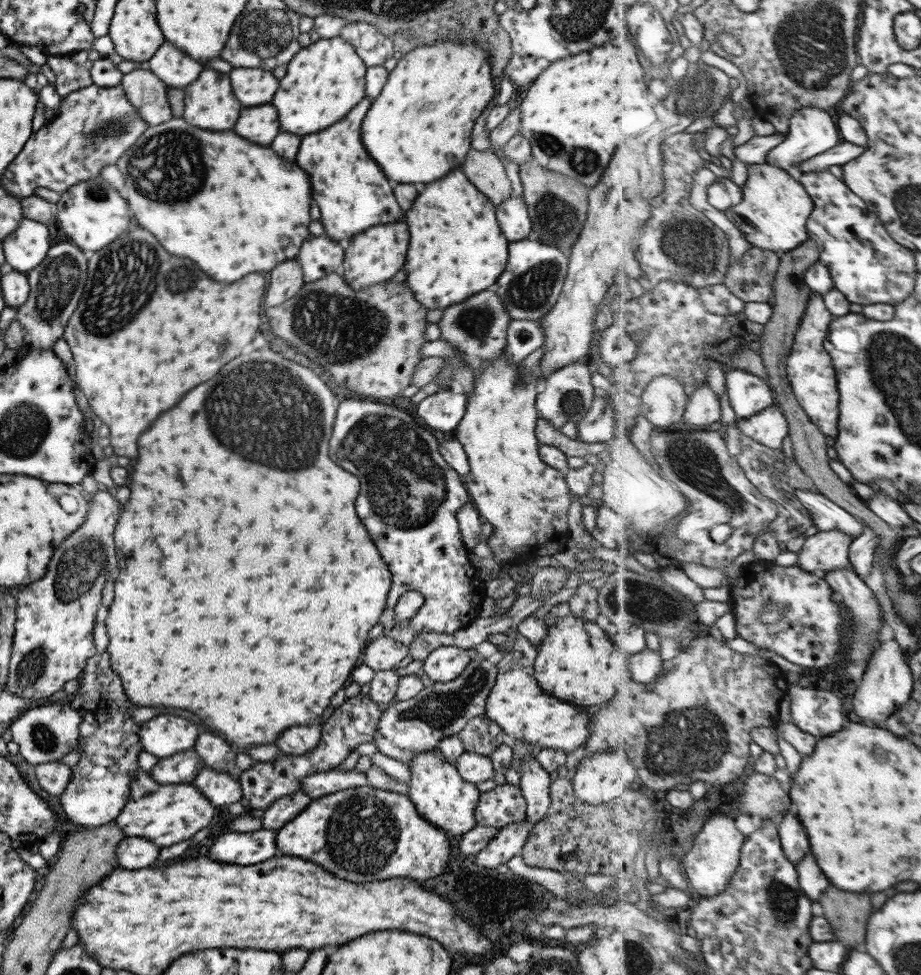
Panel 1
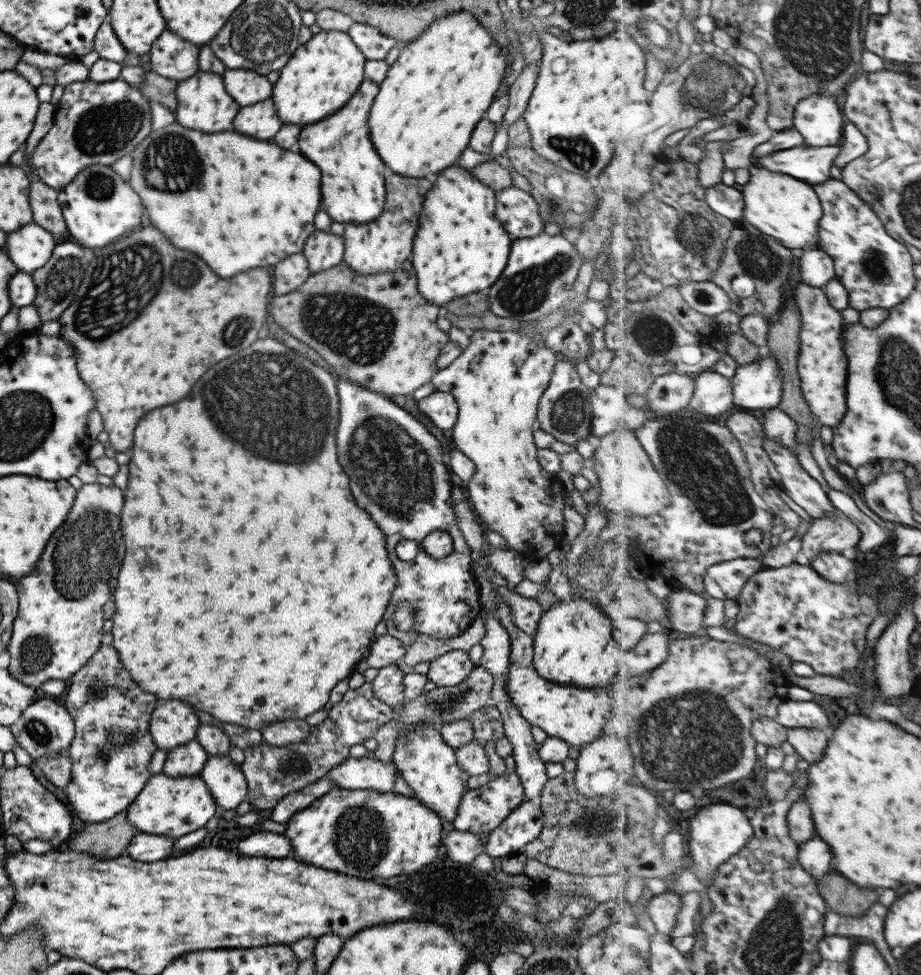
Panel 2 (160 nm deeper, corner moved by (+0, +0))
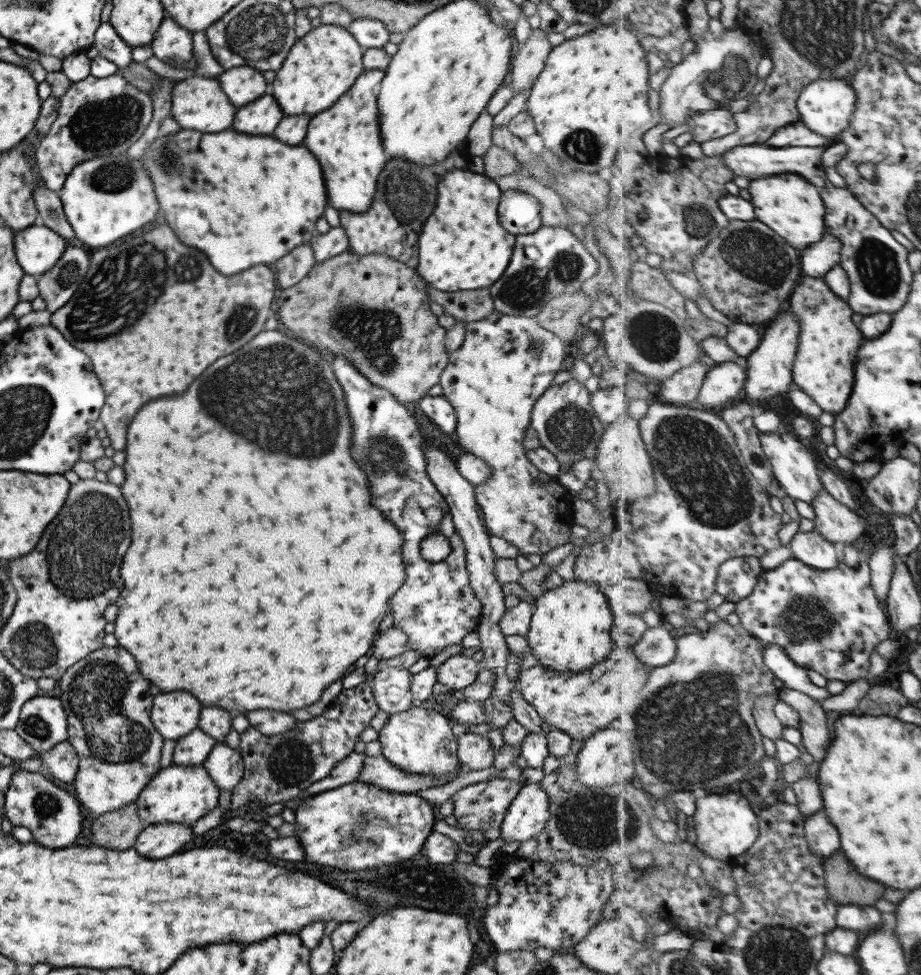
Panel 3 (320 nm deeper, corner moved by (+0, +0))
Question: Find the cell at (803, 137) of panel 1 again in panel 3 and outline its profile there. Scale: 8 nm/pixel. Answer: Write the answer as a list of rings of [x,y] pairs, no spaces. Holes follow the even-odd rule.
[[[819,79],[804,88],[798,100],[797,109],[800,112],[801,121],[813,129],[813,132],[826,136],[835,143],[837,137],[852,123],[858,100],[860,100],[858,92],[850,84],[849,79]]]

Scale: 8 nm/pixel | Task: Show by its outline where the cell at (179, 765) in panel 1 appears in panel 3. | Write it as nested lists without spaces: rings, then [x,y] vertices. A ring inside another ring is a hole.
[[[195,728],[175,742],[173,765],[201,765],[217,743],[213,738]]]

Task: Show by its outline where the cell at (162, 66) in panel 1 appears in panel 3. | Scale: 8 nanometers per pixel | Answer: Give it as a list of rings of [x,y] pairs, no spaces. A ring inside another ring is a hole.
[[[168,16],[161,21],[148,45],[155,58],[170,64],[184,63],[192,57],[192,33],[181,30]]]

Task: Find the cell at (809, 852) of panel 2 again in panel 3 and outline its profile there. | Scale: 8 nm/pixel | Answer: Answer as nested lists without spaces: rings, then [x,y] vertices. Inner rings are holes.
[[[823,810],[808,816],[805,824],[806,836],[814,853],[817,853],[823,860],[827,860],[839,851],[841,836]]]

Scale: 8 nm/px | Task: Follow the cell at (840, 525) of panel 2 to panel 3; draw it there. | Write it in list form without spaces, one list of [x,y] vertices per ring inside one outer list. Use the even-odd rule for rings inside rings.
[[[827,489],[819,492],[811,506],[815,512],[813,530],[833,544],[850,544],[863,536],[866,529],[863,519]]]

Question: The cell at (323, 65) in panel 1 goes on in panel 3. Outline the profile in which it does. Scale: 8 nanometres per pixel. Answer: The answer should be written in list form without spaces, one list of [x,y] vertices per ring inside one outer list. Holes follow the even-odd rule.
[[[321,23],[296,41],[286,52],[281,68],[275,72],[271,94],[281,112],[293,114],[317,114],[329,108],[333,102],[349,90],[349,86],[361,74],[362,51],[351,33],[334,24]]]

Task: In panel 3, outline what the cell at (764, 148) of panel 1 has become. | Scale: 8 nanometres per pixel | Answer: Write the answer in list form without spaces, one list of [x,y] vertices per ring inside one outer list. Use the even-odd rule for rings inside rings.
[[[799,120],[796,123],[791,123],[780,128],[775,135],[765,143],[768,146],[777,148],[801,146],[827,146],[832,144],[826,136],[818,135],[813,132],[803,121]]]

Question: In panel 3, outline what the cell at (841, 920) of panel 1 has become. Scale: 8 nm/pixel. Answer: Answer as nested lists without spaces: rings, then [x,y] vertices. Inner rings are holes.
[[[837,851],[827,858],[824,869],[832,900],[840,906],[874,905],[879,898],[885,898],[885,886],[861,876],[843,852]]]

